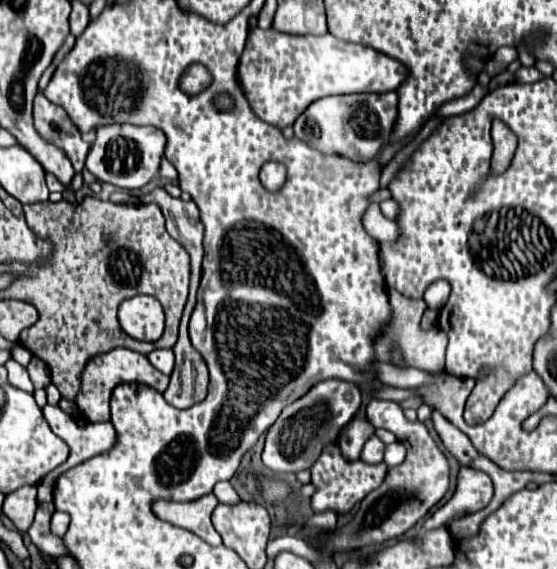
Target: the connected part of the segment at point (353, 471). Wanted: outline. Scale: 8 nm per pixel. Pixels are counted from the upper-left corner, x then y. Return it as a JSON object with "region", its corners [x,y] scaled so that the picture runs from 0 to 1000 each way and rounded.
{"region":[[[596,773],[592,780],[585,780],[585,787],[578,791],[575,805],[564,812],[557,830],[560,830],[560,854],[567,858],[560,882],[557,882],[560,896],[564,900],[596,896],[603,903],[625,903],[643,882],[654,879],[654,872],[661,865],[668,865],[671,858],[679,858],[686,851],[686,844],[697,830],[697,819],[689,812],[657,815],[654,808],[621,808],[610,794],[607,773]]]}

